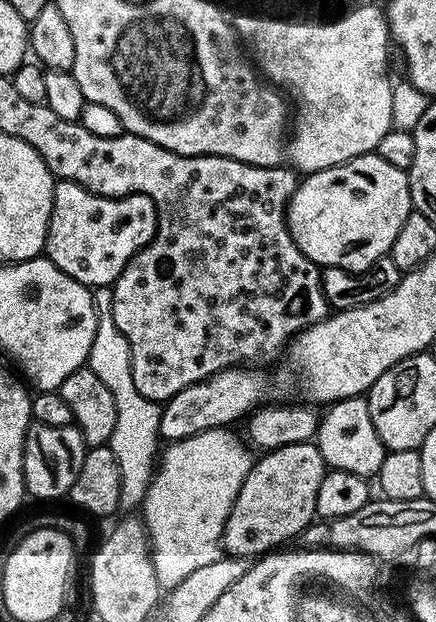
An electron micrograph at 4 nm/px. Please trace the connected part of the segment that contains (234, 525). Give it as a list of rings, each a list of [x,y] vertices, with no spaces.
[[[315,443],[287,444],[265,451],[261,456],[264,457],[261,460],[259,457],[246,474],[240,492],[232,504],[228,521],[224,524],[222,548],[229,557],[261,557],[264,553],[287,545],[287,540],[296,540],[302,531],[317,519],[318,486],[322,486],[326,465]]]

